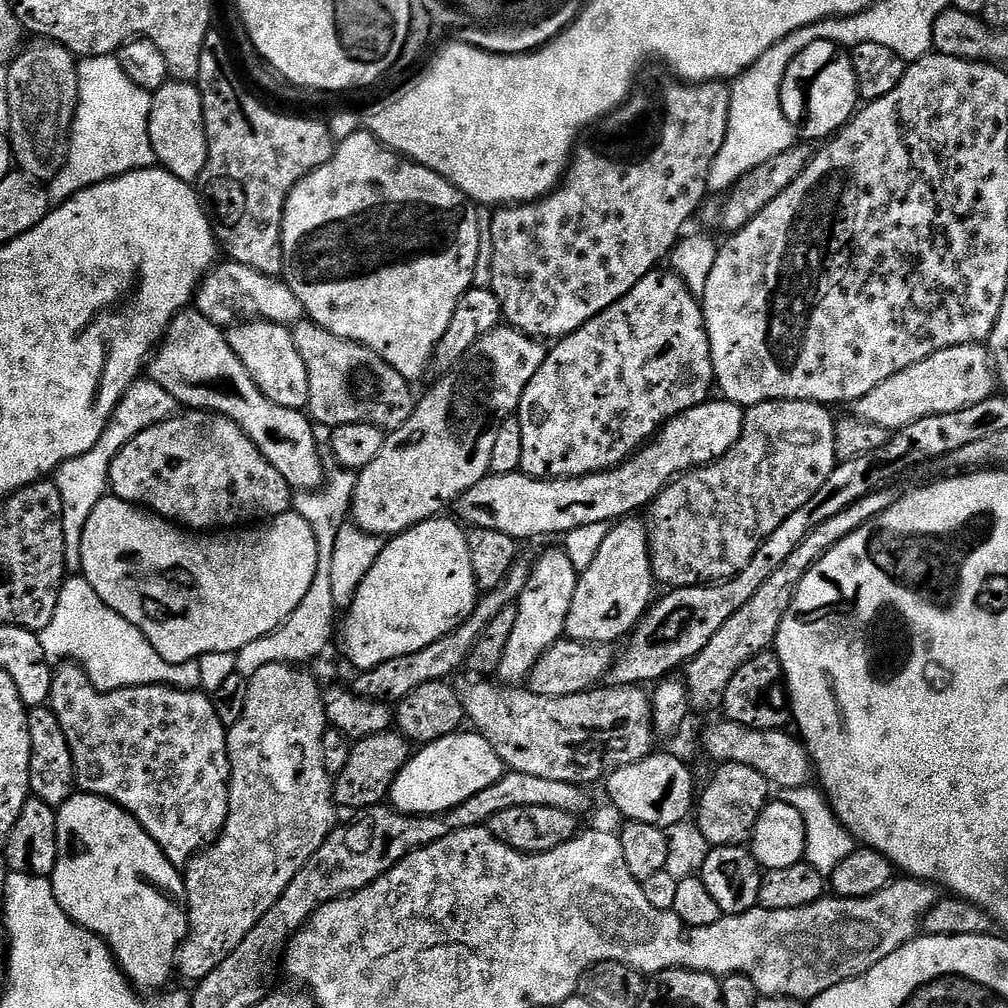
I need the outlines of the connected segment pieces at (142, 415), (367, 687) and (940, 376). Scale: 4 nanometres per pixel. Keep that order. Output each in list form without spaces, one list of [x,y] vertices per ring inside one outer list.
[[[138,378],[128,387],[124,397],[121,398],[110,412],[108,425],[102,430],[102,438],[86,450],[86,454],[75,456],[73,460],[66,460],[54,473],[54,482],[58,486],[58,494],[62,494],[62,534],[66,542],[66,558],[64,571],[68,574],[80,572],[82,566],[82,530],[86,530],[86,522],[90,514],[94,514],[94,506],[104,496],[109,495],[110,485],[108,475],[114,458],[124,447],[142,430],[150,430],[150,426],[158,426],[166,422],[178,412],[178,401],[174,394],[166,394],[158,382],[150,378]]]
[[[518,562],[506,574],[506,578],[500,583],[500,586],[493,592],[485,592],[476,601],[476,609],[470,614],[470,618],[461,626],[450,633],[449,636],[438,638],[426,650],[406,654],[402,658],[394,658],[390,662],[382,662],[373,668],[365,668],[359,673],[360,676],[354,683],[354,691],[359,696],[365,696],[371,700],[383,700],[385,702],[399,702],[407,698],[418,686],[426,686],[430,682],[439,680],[447,681],[448,676],[455,674],[459,668],[463,669],[468,662],[470,650],[474,650],[474,642],[482,638],[482,630],[494,622],[494,617],[502,610],[513,607],[519,601],[522,590],[526,586],[530,575],[529,565],[524,562]]]
[[[963,344],[938,350],[930,358],[894,374],[894,378],[886,378],[886,382],[882,382],[877,388],[870,390],[870,394],[856,401],[854,414],[858,419],[871,424],[877,424],[889,430],[899,430],[910,426],[910,422],[918,422],[918,418],[930,418],[934,414],[950,414],[974,406],[988,399],[993,392],[994,372],[990,367],[990,353],[987,347],[980,344]]]

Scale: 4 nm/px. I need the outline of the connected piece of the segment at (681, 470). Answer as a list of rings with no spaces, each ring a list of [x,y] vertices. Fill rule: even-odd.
[[[710,398],[705,404],[694,406],[682,415],[669,420],[654,439],[646,444],[635,456],[618,465],[609,468],[607,472],[595,472],[590,476],[574,476],[571,480],[535,480],[523,472],[511,472],[501,476],[489,474],[483,476],[477,484],[470,486],[460,496],[454,505],[455,515],[465,525],[486,530],[502,530],[502,534],[510,534],[518,542],[524,542],[527,536],[556,536],[574,530],[578,526],[594,526],[594,522],[608,524],[631,517],[639,510],[647,509],[655,500],[657,494],[678,476],[691,472],[693,468],[703,468],[704,465],[722,458],[738,442],[744,425],[745,409],[739,404],[723,398]]]

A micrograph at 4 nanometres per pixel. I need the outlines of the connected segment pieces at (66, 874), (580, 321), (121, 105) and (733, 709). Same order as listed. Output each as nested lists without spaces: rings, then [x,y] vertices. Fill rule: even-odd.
[[[73,794],[64,804],[59,805],[56,814],[56,825],[58,826],[58,834],[56,835],[58,858],[50,877],[56,901],[60,903],[64,913],[75,924],[80,925],[81,928],[88,932],[94,933],[95,936],[100,937],[108,945],[109,950],[112,951],[112,959],[116,961],[120,971],[128,979],[131,987],[144,994],[159,993],[165,987],[163,984],[171,978],[172,972],[174,976],[176,954],[180,951],[180,944],[188,934],[188,901],[184,894],[184,878],[181,869],[174,867],[168,861],[163,848],[158,846],[158,842],[154,842],[154,838],[150,838],[150,834],[146,834],[144,827],[125,808],[119,808],[114,801],[107,800],[104,796]]]
[[[709,82],[707,84],[675,83],[662,85],[657,90],[656,96],[639,96],[639,94],[629,96],[616,111],[599,121],[598,127],[591,133],[591,136],[593,135],[592,140],[586,141],[587,139],[585,139],[575,149],[562,183],[555,190],[549,192],[547,196],[527,204],[500,206],[493,211],[496,213],[490,217],[492,226],[491,289],[498,298],[503,319],[511,327],[544,342],[555,342],[569,336],[571,332],[576,332],[583,324],[594,319],[599,312],[605,312],[611,304],[622,299],[645,274],[653,271],[659,265],[656,263],[663,256],[665,259],[676,247],[685,231],[685,229],[683,230],[684,223],[696,211],[696,215],[701,211],[702,205],[705,203],[705,201],[703,202],[704,196],[709,195],[708,175],[710,174],[710,166],[714,162],[714,158],[718,158],[718,150],[722,150],[722,142],[726,142],[732,94],[729,85],[724,82]]]
[[[115,55],[85,56],[79,61],[78,71],[80,101],[68,142],[68,160],[47,185],[48,199],[56,206],[65,204],[71,196],[90,186],[157,163],[148,129],[152,93],[134,86],[134,82],[126,78],[126,70],[122,70]]]
[[[775,651],[760,652],[750,662],[746,662],[730,678],[730,686],[726,686],[722,712],[725,717],[738,722],[747,728],[757,728],[767,732],[787,729],[792,720],[792,709],[788,695],[788,682],[784,678],[782,662]]]

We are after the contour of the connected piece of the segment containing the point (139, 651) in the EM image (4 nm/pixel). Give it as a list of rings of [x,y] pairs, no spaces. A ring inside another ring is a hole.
[[[83,578],[65,579],[50,626],[38,633],[42,650],[57,661],[72,661],[83,668],[95,688],[113,692],[119,688],[141,688],[144,684],[183,683],[179,665],[166,662],[154,646],[122,614],[108,608]]]

